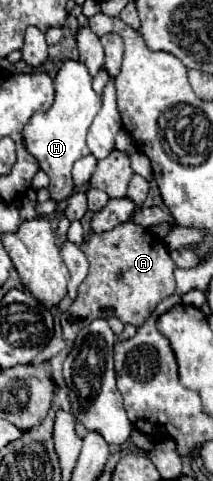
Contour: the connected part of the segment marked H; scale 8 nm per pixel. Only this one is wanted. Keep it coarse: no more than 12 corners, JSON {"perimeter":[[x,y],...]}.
{"perimeter":[[64,61],[54,105],[22,135],[50,177],[50,197],[74,193],[72,165],[102,107],[82,61]]}

